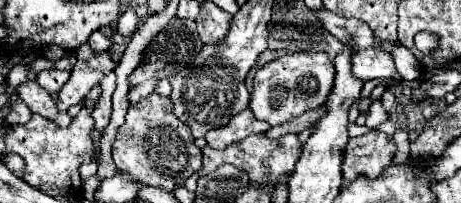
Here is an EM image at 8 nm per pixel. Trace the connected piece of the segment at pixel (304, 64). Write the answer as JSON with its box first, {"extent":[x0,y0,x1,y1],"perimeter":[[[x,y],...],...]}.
{"extent":[249,52,335,126],"perimeter":[[[293,52],[293,54],[281,56],[273,62],[267,62],[265,66],[261,66],[257,70],[255,80],[253,80],[253,94],[251,94],[249,108],[253,110],[253,116],[257,120],[265,120],[271,126],[277,126],[295,116],[301,116],[307,110],[315,110],[321,104],[325,104],[325,100],[329,98],[329,94],[333,90],[333,80],[335,80],[335,66],[325,52]]]}

